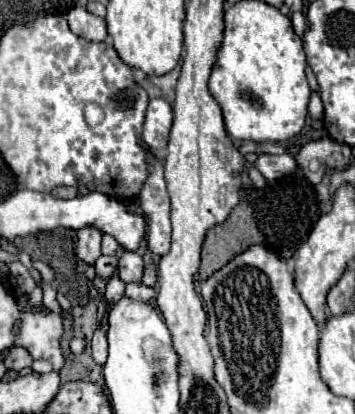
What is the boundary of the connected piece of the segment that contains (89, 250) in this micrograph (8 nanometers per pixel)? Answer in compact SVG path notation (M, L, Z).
M93 227L77 231L75 253L87 265L95 265L95 261L101 257L101 231Z

